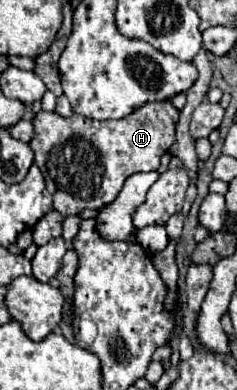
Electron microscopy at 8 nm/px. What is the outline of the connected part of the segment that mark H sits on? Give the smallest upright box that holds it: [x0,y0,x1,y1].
[30,101,180,215]

